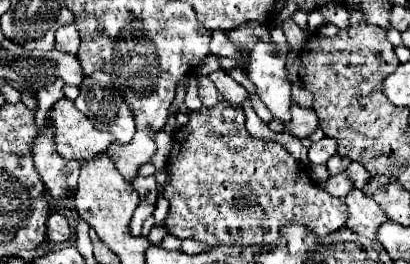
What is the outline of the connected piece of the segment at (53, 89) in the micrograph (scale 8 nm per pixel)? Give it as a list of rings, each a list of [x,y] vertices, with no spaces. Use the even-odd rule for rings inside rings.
[[[56,79],[54,83],[46,85],[46,87],[43,87],[37,93],[39,109],[35,113],[35,123],[38,132],[42,132],[43,130],[46,116],[45,114],[50,110],[50,107],[52,107],[56,101],[64,98],[64,84],[65,83],[62,81],[62,79]]]

